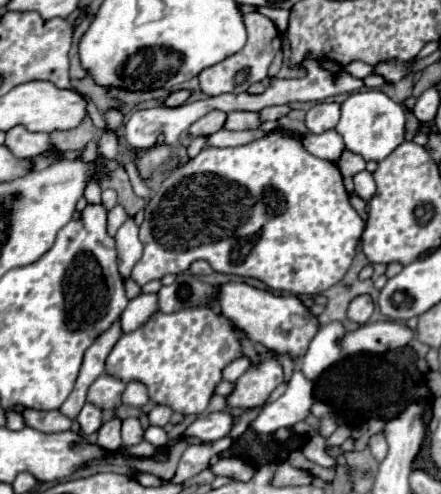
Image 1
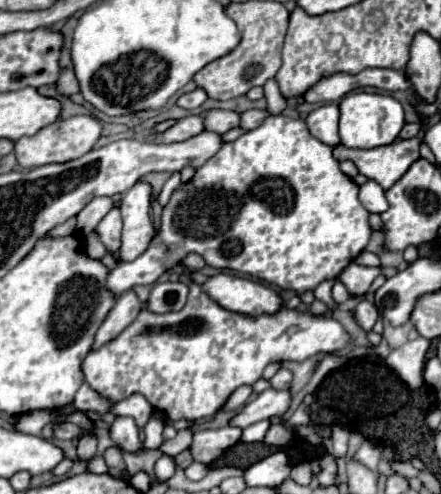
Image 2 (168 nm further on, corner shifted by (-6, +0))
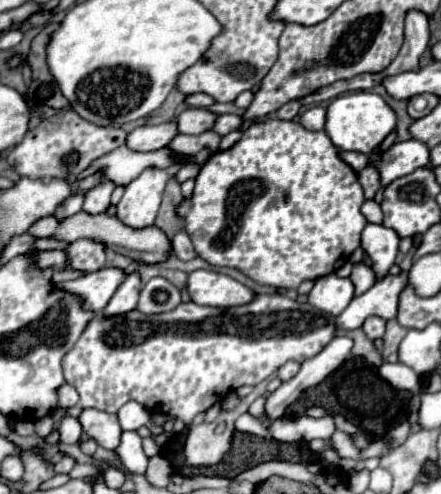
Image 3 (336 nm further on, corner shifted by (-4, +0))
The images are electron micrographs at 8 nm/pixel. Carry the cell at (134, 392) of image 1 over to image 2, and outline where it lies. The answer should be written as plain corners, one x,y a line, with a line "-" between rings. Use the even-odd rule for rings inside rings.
130,395
128,399
114,403
110,413
118,415
118,417
132,417
136,421
138,427
144,427
148,423
148,419
152,417
152,405
142,397
142,395

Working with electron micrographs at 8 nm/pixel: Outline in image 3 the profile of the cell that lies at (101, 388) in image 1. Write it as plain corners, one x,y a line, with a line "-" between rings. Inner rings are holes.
62,385
58,393
58,405
60,407
74,407
80,401
80,395
72,385

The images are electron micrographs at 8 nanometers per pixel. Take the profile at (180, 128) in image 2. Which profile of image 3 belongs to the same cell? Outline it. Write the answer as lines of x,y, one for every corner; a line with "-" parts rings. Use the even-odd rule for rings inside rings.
168,121
160,125
144,125
136,127
132,133
126,137
126,145
134,151
154,151
166,147
174,137
178,135
178,123

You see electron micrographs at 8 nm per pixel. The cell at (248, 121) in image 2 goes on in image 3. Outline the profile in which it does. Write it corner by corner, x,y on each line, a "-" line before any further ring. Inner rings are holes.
218,115
218,121
216,121
216,133
218,135
228,135
230,131
236,131
242,127
242,117
240,115

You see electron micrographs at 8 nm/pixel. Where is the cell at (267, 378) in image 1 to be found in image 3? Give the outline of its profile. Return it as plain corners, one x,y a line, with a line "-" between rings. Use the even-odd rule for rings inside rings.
288,361
286,365
282,365
282,367
278,369
278,377
280,377
282,381
288,381
288,379
292,379
292,377
298,373
298,369
300,369
300,363

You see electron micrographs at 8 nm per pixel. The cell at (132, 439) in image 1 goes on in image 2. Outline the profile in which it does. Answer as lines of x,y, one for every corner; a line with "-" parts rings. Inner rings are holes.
116,417
110,423
110,437
114,445
126,453
136,453
144,449
144,443
138,439
138,425
130,417

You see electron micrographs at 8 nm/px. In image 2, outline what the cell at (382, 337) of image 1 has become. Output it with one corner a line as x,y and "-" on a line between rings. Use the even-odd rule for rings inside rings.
190,283
188,301
180,311
170,313
150,313
142,309
140,315
126,327
114,341
108,341
98,351
90,351
82,361
84,381
110,403
118,403
134,393
140,393
148,399
148,403
156,411
164,411
172,421
186,419
192,421
216,415
218,409
226,403
226,399
240,385
254,385
268,363
284,363
284,361
304,361
318,353
332,353
348,345
350,335
342,329
342,325
334,317
314,315
310,311
298,311
282,307
274,315
242,315
228,311
214,303
196,283

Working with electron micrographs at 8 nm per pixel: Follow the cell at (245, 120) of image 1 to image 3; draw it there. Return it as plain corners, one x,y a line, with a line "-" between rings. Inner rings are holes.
186,109
178,117
178,129
186,135
200,135
204,131
210,131
216,123
218,115
208,109

